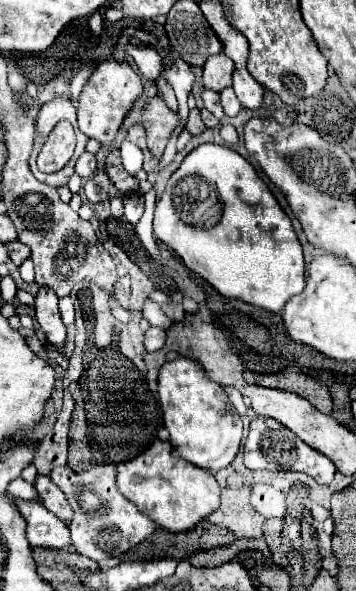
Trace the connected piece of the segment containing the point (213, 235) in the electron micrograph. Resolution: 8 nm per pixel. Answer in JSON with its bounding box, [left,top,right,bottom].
[153,144,305,312]

